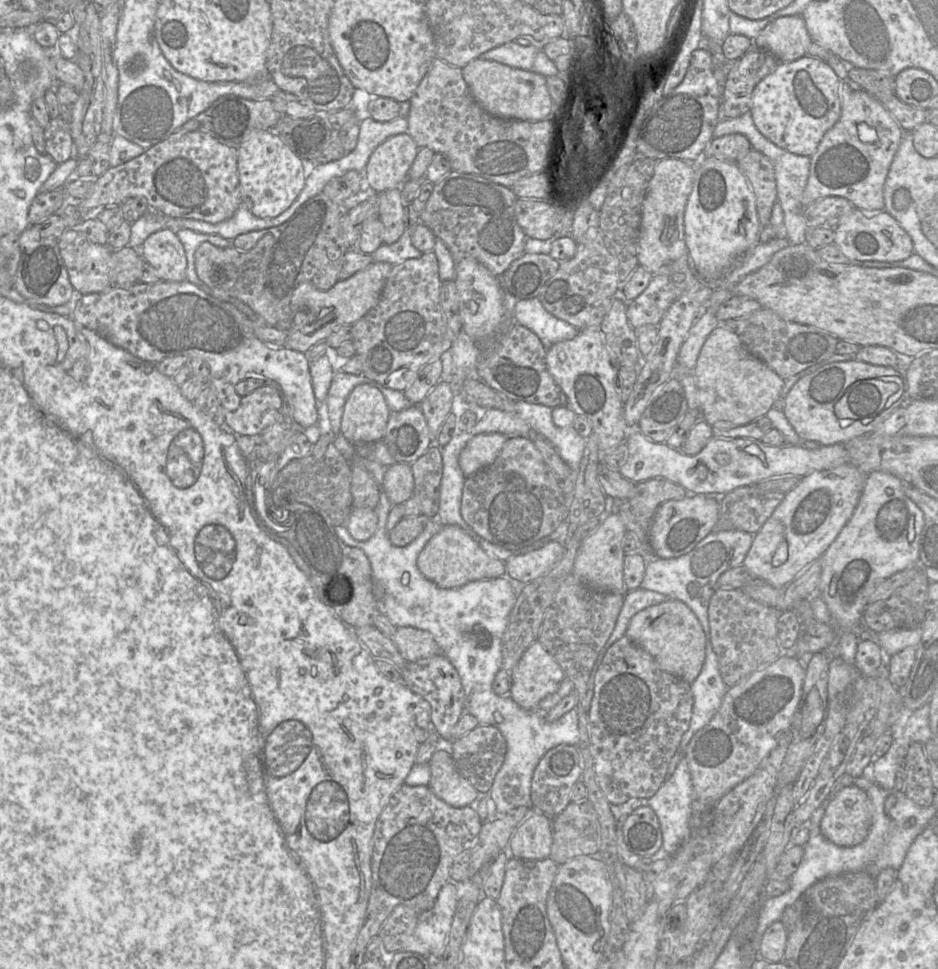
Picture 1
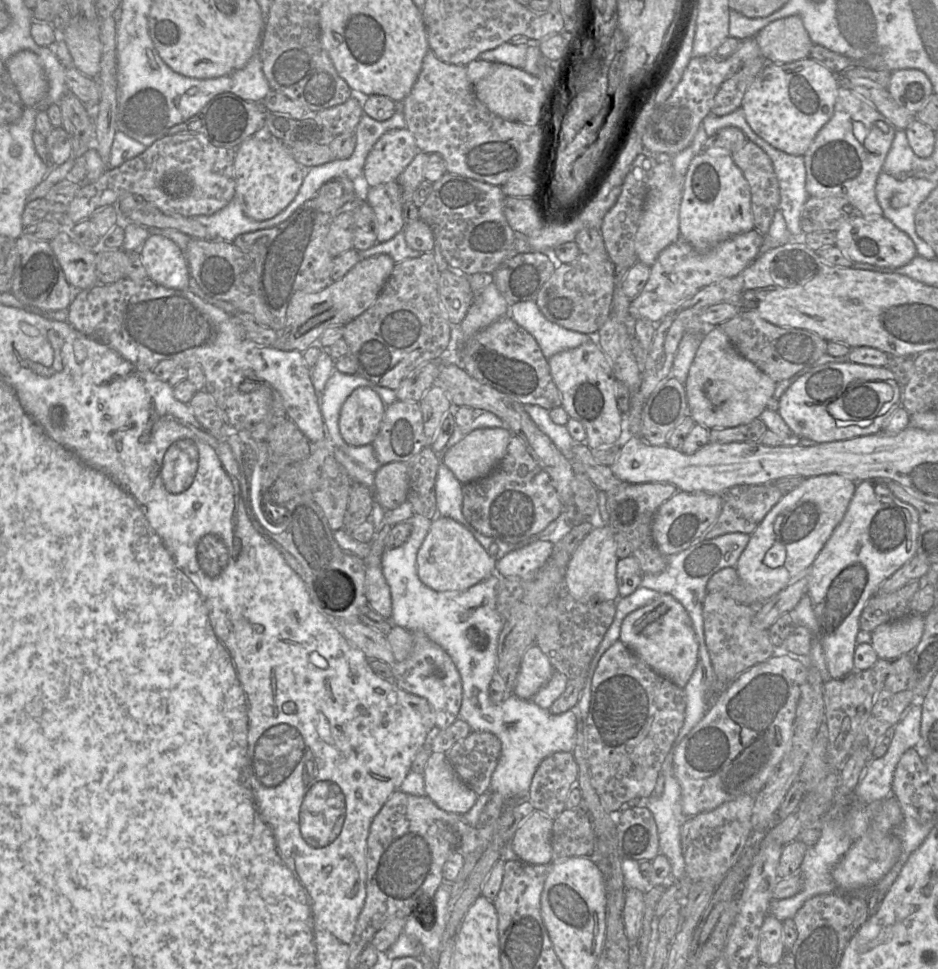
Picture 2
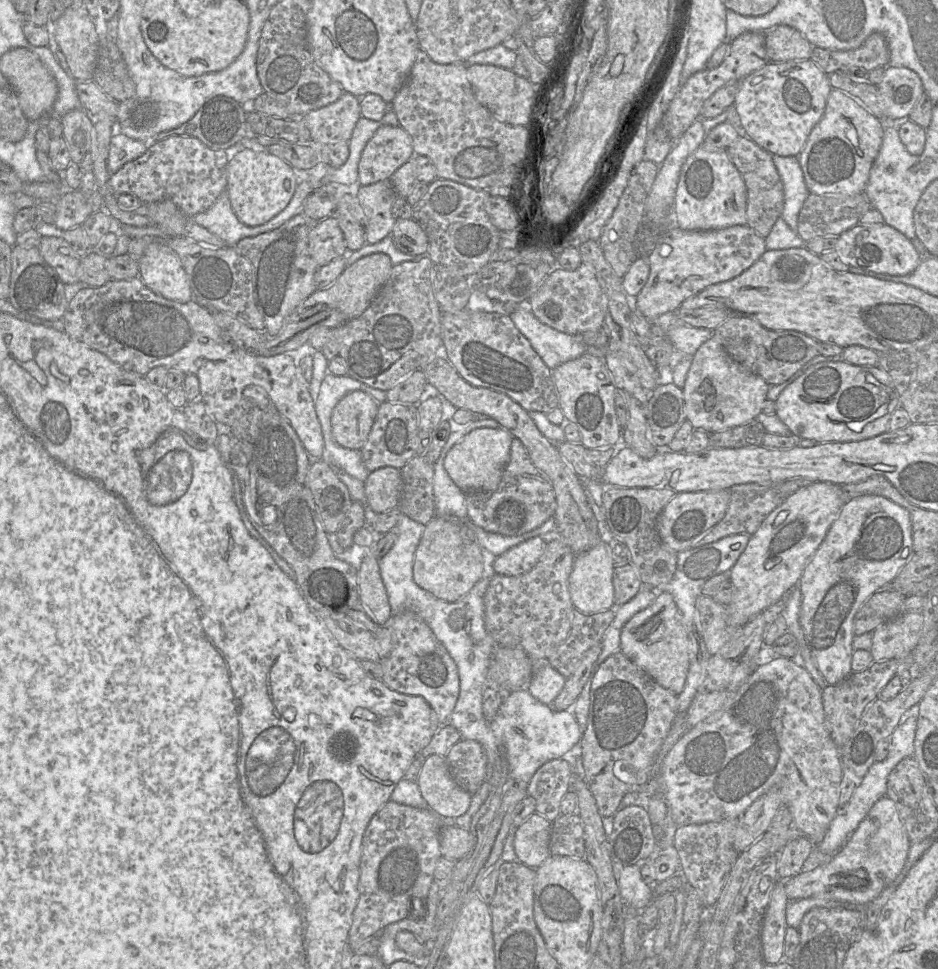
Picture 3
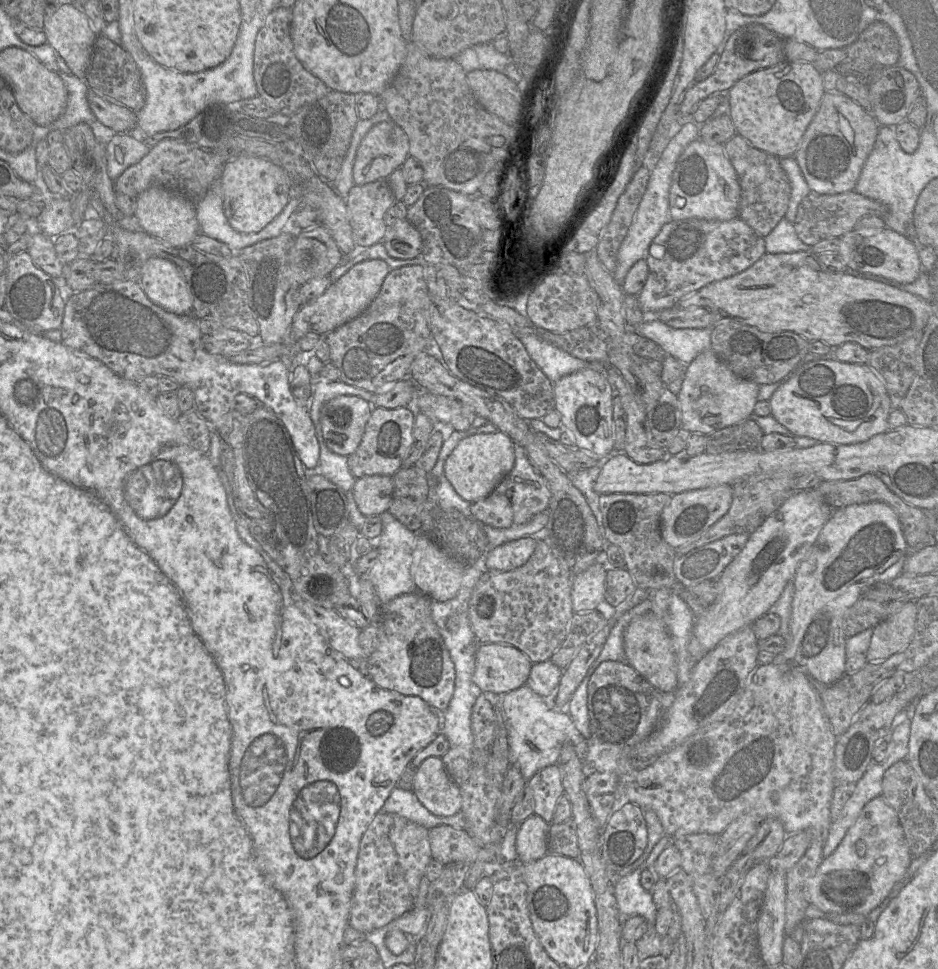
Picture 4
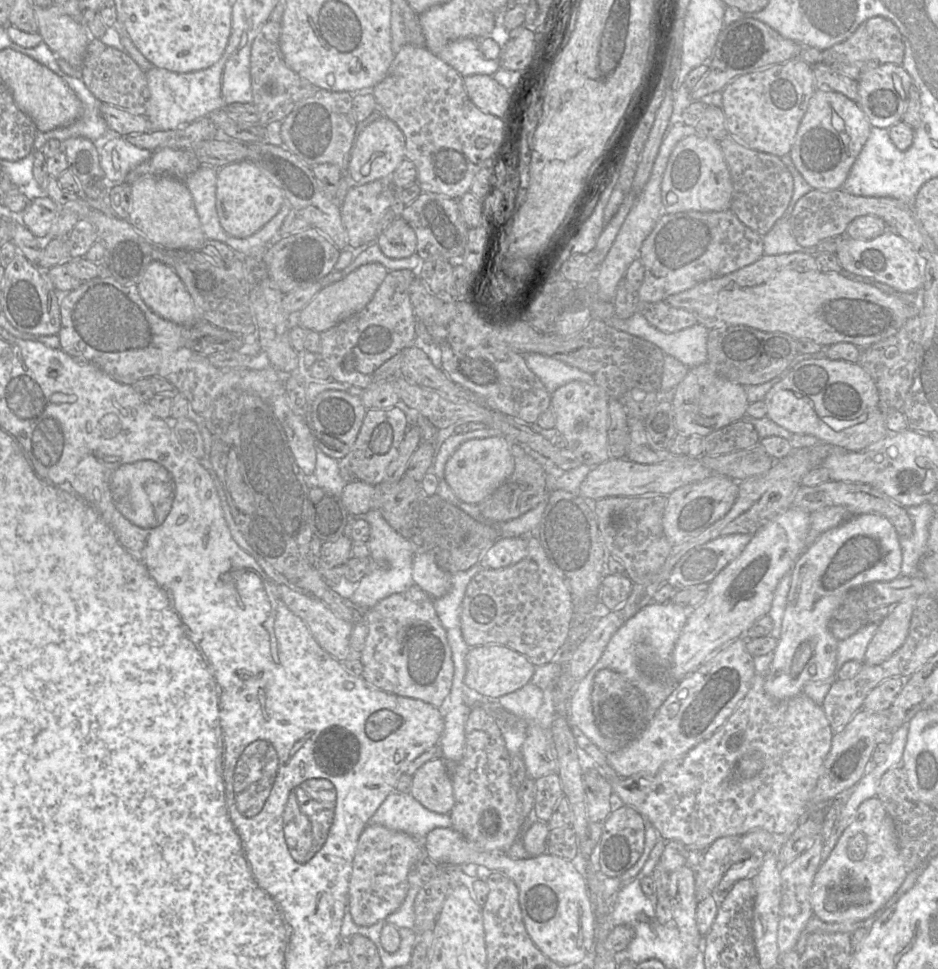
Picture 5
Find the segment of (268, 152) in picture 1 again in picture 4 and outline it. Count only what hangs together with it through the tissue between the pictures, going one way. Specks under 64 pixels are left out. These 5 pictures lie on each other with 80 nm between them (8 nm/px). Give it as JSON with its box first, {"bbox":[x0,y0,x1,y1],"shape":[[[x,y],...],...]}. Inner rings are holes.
{"bbox":[221,156,290,234],"shape":[[[239,156],[228,161],[221,184],[224,214],[233,229],[245,234],[261,231],[282,212],[290,199],[290,180],[285,170],[260,157]]]}

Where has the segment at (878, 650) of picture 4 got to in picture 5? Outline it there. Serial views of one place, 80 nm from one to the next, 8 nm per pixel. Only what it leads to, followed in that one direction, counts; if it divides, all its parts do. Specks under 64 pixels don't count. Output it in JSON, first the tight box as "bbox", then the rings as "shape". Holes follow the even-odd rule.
{"bbox":[864,596,918,665],"shape":[[[918,596],[897,603],[886,618],[879,622],[877,631],[868,644],[864,663],[877,665],[891,657],[905,642]]]}

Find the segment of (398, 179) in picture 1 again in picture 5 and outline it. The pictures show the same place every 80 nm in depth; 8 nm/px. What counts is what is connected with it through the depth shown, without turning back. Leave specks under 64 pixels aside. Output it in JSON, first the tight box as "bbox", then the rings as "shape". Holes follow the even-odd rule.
{"bbox":[346,115,406,185],"shape":[[[385,115],[365,127],[356,137],[346,174],[353,184],[362,185],[381,178],[390,178],[405,159],[406,140],[401,129]]]}

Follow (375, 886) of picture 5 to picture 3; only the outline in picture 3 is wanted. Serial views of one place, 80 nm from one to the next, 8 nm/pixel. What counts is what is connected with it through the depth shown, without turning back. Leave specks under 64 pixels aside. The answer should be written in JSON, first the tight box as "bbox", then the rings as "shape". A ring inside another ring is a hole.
{"bbox":[348,801,443,950],"shape":[[[388,801],[370,820],[362,841],[359,899],[353,912],[348,937],[348,950],[360,946],[368,938],[379,935],[389,924],[403,919],[421,921],[428,913],[428,895],[434,883],[436,863],[442,857],[440,831],[443,818],[430,808],[420,809]]]}

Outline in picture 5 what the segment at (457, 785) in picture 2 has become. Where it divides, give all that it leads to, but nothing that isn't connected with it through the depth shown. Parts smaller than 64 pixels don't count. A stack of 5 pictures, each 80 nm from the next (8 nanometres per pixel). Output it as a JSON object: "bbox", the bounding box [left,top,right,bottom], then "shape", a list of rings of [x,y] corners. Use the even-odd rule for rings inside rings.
{"bbox":[410,759,455,812],"shape":[[[444,759],[430,760],[415,772],[410,794],[431,812],[451,812],[455,800],[452,779]]]}

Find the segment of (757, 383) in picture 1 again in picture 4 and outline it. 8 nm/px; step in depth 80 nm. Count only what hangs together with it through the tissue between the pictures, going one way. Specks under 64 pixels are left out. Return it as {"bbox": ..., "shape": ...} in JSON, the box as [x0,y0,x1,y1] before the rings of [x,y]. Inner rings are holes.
{"bbox":[680,352,758,435],"shape":[[[701,352],[685,368],[680,392],[681,426],[691,433],[709,435],[728,426],[742,422],[753,415],[758,402],[757,383],[733,373],[713,352]]]}

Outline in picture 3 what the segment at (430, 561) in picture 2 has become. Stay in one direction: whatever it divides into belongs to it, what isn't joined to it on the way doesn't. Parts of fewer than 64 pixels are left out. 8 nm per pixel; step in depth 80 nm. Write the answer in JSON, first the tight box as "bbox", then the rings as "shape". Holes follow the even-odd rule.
{"bbox":[413,516,483,602],"shape":[[[435,516],[426,526],[415,551],[413,580],[436,598],[454,602],[464,596],[482,577],[483,555],[475,534],[465,524],[453,524],[451,521]]]}

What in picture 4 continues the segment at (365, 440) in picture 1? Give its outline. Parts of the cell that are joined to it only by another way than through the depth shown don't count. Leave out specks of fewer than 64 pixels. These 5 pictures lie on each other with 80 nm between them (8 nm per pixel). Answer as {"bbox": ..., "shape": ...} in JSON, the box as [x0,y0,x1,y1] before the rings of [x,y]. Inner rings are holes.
{"bbox":[320,395,373,456],"shape":[[[340,395],[327,401],[320,411],[320,425],[329,450],[349,456],[364,434],[373,406],[359,396]]]}

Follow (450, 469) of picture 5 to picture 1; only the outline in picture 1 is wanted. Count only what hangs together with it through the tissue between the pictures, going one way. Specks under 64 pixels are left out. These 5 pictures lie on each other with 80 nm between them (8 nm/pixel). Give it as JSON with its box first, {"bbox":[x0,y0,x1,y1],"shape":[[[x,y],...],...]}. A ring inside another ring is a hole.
{"bbox":[459,432,507,477],"shape":[[[499,432],[475,435],[459,454],[459,466],[467,477],[491,464],[501,451],[507,437]]]}

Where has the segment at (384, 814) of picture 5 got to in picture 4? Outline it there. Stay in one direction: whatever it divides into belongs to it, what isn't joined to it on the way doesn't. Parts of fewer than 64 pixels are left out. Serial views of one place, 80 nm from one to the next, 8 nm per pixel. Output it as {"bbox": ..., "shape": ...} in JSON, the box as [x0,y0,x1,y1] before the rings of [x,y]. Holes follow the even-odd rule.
{"bbox":[379,787,466,830],"shape":[[[395,787],[379,812],[397,814],[430,830],[436,826],[450,825],[465,829],[466,821],[461,812],[448,817],[439,817],[428,811],[413,791]]]}

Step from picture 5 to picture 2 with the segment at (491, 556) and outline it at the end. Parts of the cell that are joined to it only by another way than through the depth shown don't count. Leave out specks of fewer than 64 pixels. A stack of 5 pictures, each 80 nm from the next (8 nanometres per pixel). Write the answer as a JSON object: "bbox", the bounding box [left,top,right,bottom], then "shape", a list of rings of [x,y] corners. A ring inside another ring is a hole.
{"bbox":[496,541,553,577],"shape":[[[537,541],[512,551],[496,562],[499,577],[527,577],[536,572],[553,552],[550,541]]]}

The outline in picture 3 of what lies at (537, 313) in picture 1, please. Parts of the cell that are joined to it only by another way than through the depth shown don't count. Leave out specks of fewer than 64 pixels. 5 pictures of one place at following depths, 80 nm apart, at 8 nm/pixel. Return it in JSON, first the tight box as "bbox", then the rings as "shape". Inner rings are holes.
{"bbox":[510,307,606,370],"shape":[[[525,307],[516,308],[510,317],[551,370],[586,352],[600,358],[606,354],[606,348],[587,346],[578,335],[564,333],[543,324]]]}

